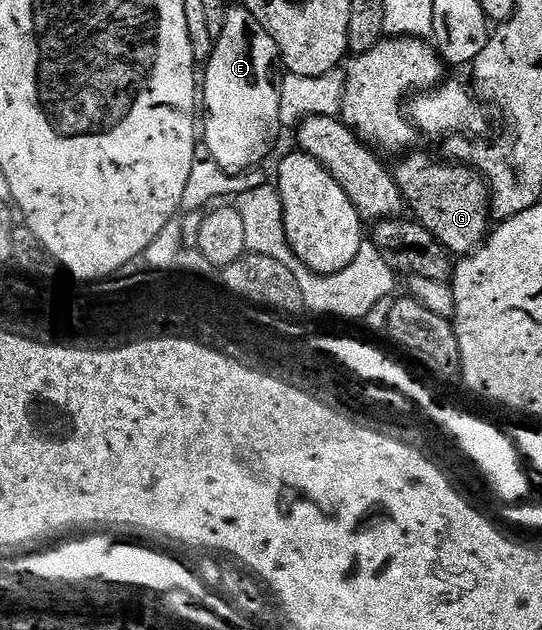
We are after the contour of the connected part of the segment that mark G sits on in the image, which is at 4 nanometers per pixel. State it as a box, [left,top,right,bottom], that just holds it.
[393,151,489,258]

